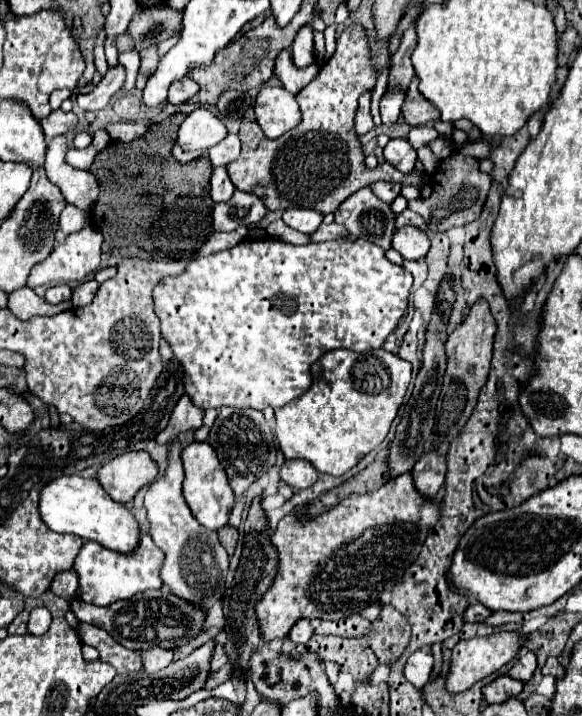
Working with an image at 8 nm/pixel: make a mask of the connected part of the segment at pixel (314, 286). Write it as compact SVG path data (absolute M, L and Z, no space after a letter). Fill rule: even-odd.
M245 238L237 246L229 250L221 250L209 256L195 258L187 264L185 272L179 276L167 276L161 278L159 284L153 288L153 304L155 304L155 314L161 320L161 334L165 342L171 346L179 366L183 366L183 386L185 394L191 398L191 402L201 408L221 408L221 406L231 406L231 408L255 408L255 410L265 410L267 406L279 408L289 404L293 398L299 398L307 388L309 388L309 366L319 360L325 352L335 350L335 348L347 348L353 352L363 352L371 348L381 348L385 338L397 328L401 316L407 310L407 300L409 300L409 290L413 284L413 276L397 264L391 264L385 258L383 248L367 242L367 240L327 240L327 242L309 242L305 246L295 246L289 242L283 242L279 238Z

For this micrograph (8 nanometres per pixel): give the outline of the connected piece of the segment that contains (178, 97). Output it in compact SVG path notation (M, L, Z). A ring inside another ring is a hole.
M181 78L175 80L169 88L169 102L171 104L183 104L185 100L189 100L191 96L195 96L199 92L199 84L195 84L191 78Z

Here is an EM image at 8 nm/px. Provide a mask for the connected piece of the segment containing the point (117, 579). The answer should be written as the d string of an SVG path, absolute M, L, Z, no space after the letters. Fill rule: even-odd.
M143 534L139 550L135 550L135 554L115 554L95 542L85 542L75 558L75 570L79 570L77 596L97 606L109 606L117 600L127 600L143 590L161 588L163 584L159 578L161 562L163 554L159 554L159 548L151 542L149 534Z

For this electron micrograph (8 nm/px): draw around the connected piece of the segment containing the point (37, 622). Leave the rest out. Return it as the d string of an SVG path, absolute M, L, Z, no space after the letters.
M45 606L31 610L31 616L29 616L29 632L31 634L35 634L35 636L45 634L49 630L49 624L51 624L51 612Z

